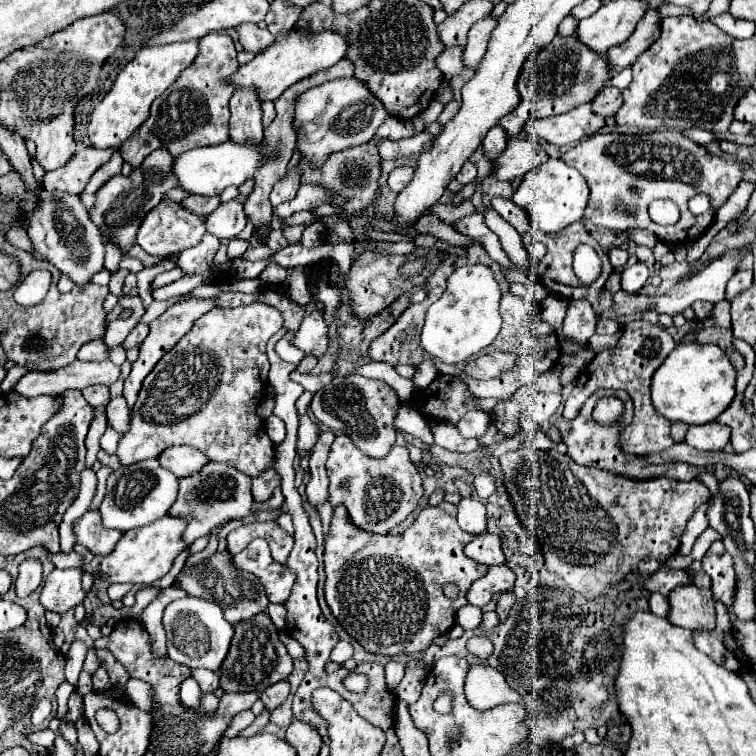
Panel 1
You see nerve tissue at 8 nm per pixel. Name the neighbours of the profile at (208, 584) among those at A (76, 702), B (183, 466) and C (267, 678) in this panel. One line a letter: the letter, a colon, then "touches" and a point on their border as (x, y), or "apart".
A: apart
B: apart
C: touches (249, 617)

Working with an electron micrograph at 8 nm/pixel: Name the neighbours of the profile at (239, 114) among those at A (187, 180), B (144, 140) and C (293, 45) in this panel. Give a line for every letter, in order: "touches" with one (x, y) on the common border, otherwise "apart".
A: touches (244, 143)
B: touches (229, 115)
C: touches (252, 89)

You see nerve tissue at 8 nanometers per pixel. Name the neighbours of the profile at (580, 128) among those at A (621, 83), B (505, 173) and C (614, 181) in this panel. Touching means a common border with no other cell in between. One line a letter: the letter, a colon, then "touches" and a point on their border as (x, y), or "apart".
A: apart
B: touches (535, 138)
C: touches (584, 138)

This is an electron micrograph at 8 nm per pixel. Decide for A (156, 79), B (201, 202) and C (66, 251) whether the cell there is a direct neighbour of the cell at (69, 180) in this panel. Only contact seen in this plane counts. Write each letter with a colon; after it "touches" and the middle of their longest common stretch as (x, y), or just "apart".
A: touches (102, 148)
B: apart
C: touches (59, 193)

